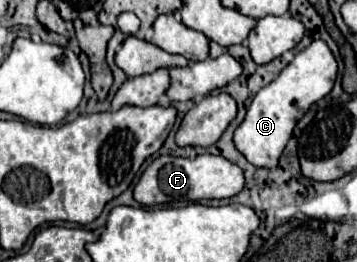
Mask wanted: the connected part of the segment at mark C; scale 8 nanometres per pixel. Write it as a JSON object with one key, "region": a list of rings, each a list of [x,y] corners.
{"region":[[[321,39],[313,41],[307,49],[299,51],[269,85],[265,85],[251,101],[245,121],[237,127],[233,135],[233,143],[239,153],[245,155],[245,159],[263,169],[277,169],[279,157],[291,139],[291,133],[297,125],[297,121],[307,113],[307,109],[323,99],[327,93],[331,93],[333,83],[337,77],[337,61],[329,49],[329,45]]]}

